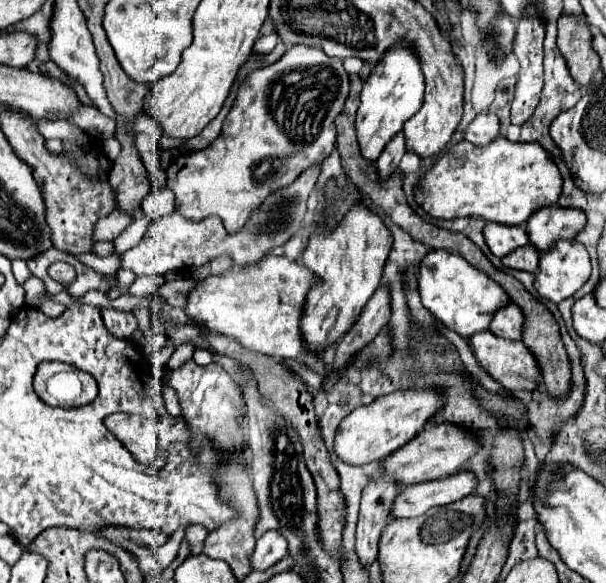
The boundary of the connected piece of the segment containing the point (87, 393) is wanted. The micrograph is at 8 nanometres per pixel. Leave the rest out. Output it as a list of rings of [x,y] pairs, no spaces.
[[[61,362],[39,364],[33,386],[46,404],[61,408],[85,406],[97,396],[97,384],[93,376]]]

